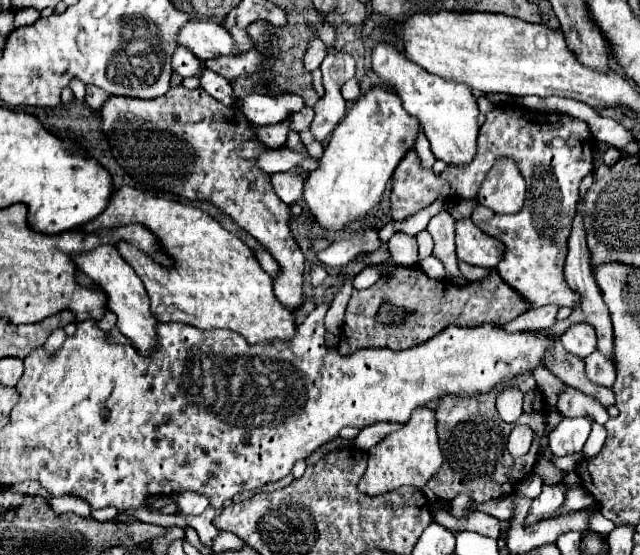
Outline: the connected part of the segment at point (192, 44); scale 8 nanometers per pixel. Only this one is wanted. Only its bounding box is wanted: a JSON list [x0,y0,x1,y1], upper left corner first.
[178,20,236,60]

